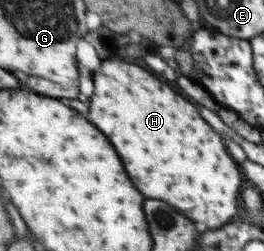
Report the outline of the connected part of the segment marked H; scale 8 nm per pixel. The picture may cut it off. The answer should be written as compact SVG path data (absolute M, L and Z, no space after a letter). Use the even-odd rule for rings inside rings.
M119 58L103 60L99 72L93 76L93 84L95 92L91 96L89 120L109 136L109 142L119 152L135 188L143 196L165 200L167 204L181 208L185 216L193 216L193 220L197 220L195 223L203 229L219 230L226 226L237 214L242 182L240 168L227 154L221 136L201 118L199 110L145 68L121 62Z

